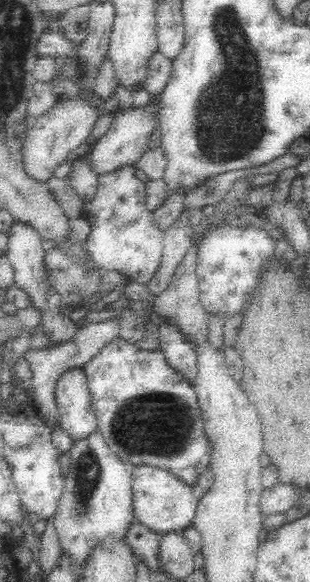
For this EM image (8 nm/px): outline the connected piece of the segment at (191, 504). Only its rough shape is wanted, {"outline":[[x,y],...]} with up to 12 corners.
{"outline":[[134,467],[135,521],[159,535],[191,527],[194,485]]}

